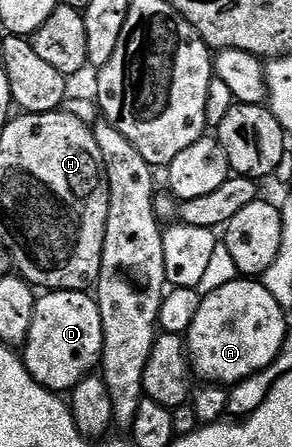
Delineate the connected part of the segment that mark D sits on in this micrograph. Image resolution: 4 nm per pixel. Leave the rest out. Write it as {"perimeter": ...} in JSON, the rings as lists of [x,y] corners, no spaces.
{"perimeter":[[[52,289],[35,301],[33,322],[30,323],[21,359],[39,385],[51,392],[65,394],[96,369],[102,359],[103,346],[104,326],[101,325],[99,303],[94,295],[88,291]]]}

